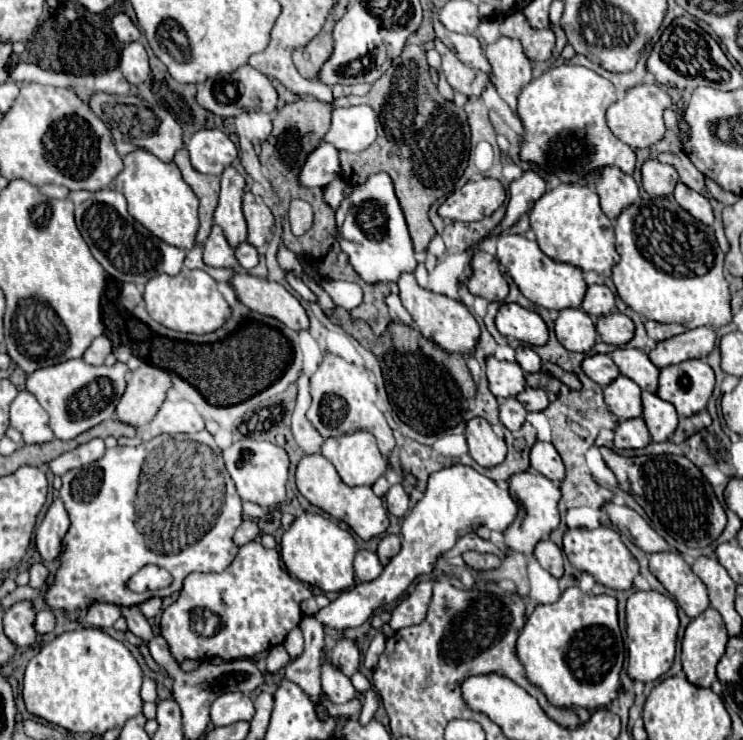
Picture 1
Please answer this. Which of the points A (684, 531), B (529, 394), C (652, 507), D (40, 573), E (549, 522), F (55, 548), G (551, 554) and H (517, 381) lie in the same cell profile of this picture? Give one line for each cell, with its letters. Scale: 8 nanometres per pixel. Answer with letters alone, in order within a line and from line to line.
A C
B
D
E
F
G
H

